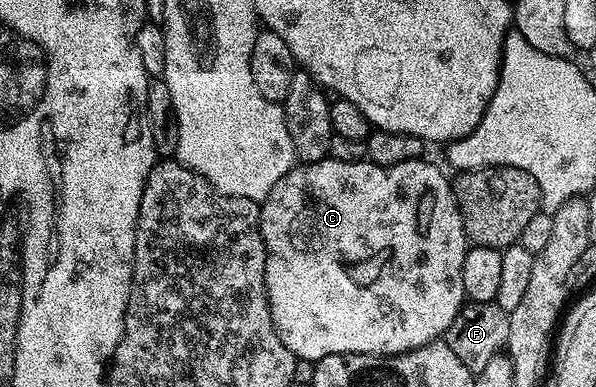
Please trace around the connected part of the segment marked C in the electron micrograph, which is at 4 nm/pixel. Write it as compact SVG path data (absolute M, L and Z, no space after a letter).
M325 158L314 162L313 164L297 163L290 171L277 182L270 190L270 194L260 204L260 233L262 234L262 242L266 246L266 270L264 271L264 281L266 282L266 294L268 295L268 305L270 306L270 318L276 327L278 338L282 338L282 342L286 346L286 350L290 350L296 355L297 360L318 361L326 358L330 354L370 354L371 356L397 356L403 352L414 350L418 346L426 346L427 344L439 341L441 337L447 333L448 327L454 322L454 318L460 313L460 309L466 303L466 297L462 290L462 261L465 260L466 254L470 247L470 241L466 230L462 226L462 214L460 207L456 204L456 193L450 180L447 180L438 169L432 164L427 164L427 159L421 158L411 160L410 162L398 162L398 166L378 166L371 160L365 158L358 162L338 162L331 158Z

